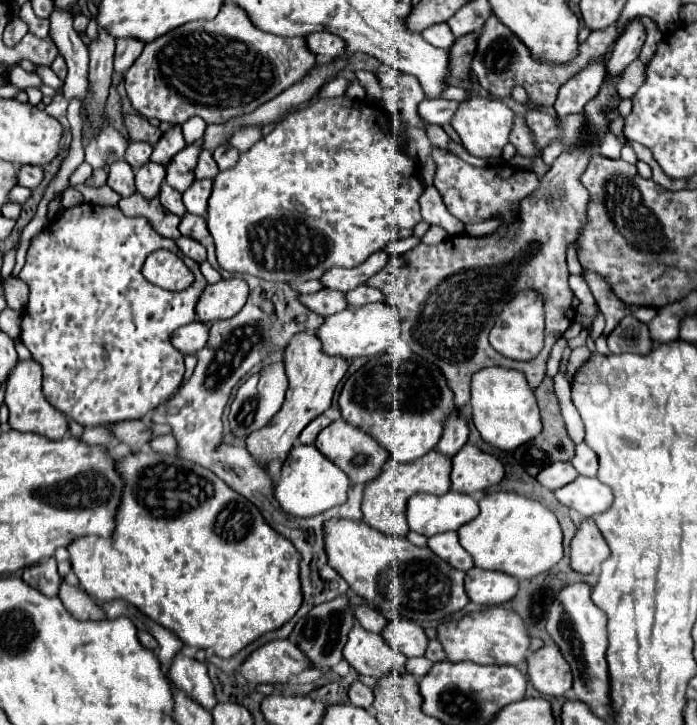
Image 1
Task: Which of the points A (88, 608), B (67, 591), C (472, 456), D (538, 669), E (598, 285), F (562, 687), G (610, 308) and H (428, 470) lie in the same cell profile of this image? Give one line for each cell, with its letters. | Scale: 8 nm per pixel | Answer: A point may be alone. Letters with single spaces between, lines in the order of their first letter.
A B
C
D F
E G
H

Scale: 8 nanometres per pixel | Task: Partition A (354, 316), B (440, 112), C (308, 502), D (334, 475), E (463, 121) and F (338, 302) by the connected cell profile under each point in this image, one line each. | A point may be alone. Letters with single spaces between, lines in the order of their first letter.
A
B
C D
E
F

